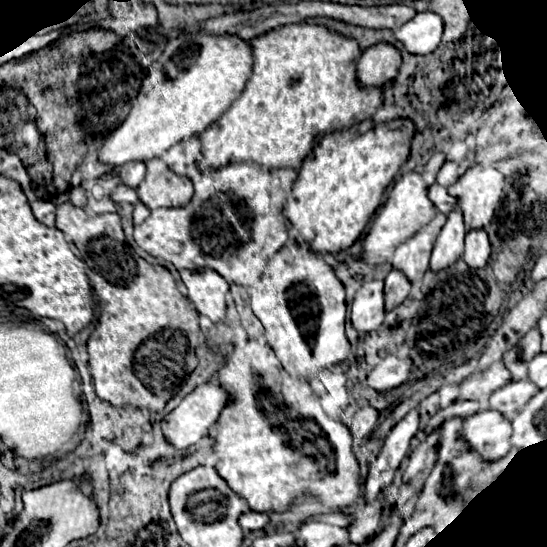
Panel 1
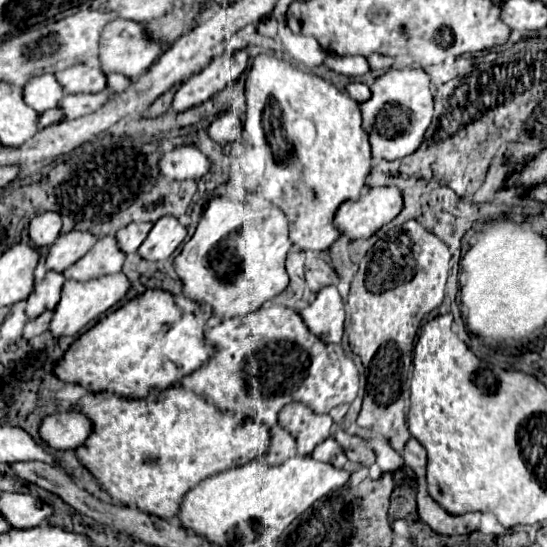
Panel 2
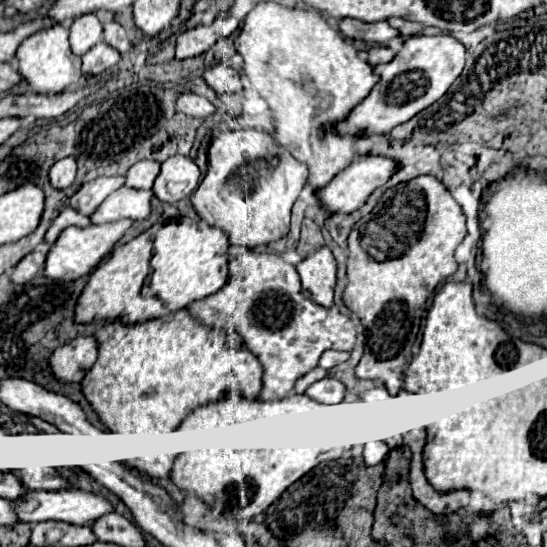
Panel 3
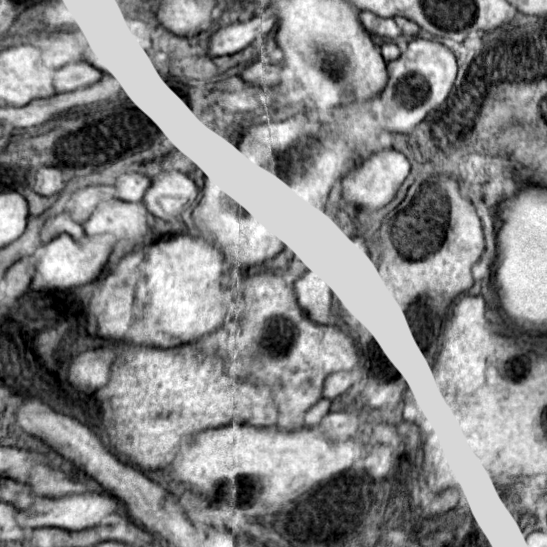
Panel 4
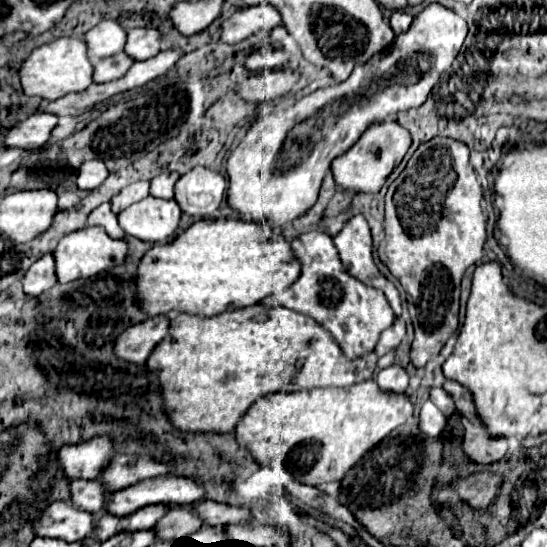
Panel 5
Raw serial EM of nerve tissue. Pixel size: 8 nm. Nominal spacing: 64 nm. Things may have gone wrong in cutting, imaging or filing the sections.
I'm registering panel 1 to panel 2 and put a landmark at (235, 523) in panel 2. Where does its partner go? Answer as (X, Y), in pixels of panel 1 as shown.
(187, 72)

